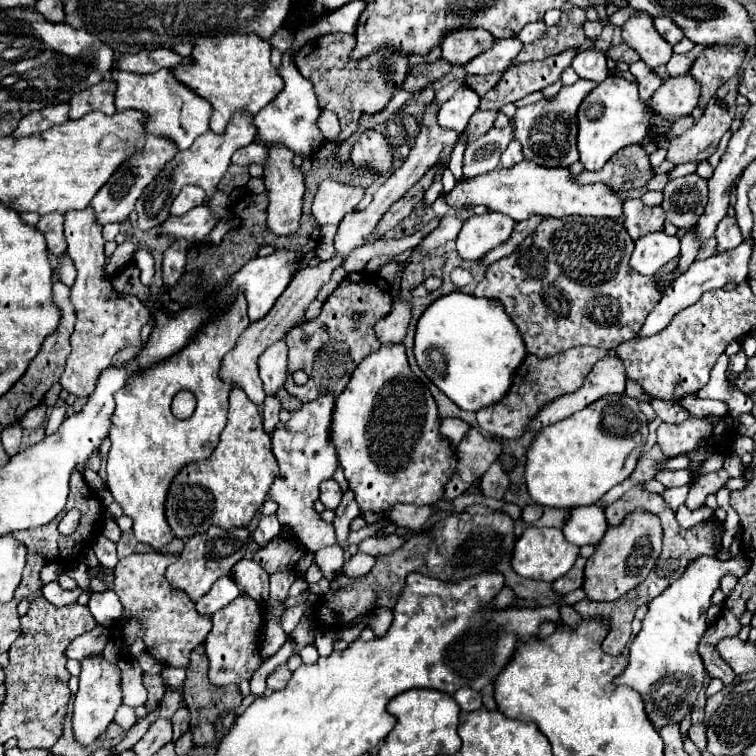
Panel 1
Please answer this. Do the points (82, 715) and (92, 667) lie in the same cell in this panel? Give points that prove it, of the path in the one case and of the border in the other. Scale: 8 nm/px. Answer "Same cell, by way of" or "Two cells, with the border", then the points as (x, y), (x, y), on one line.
Same cell, by way of (83, 691)

